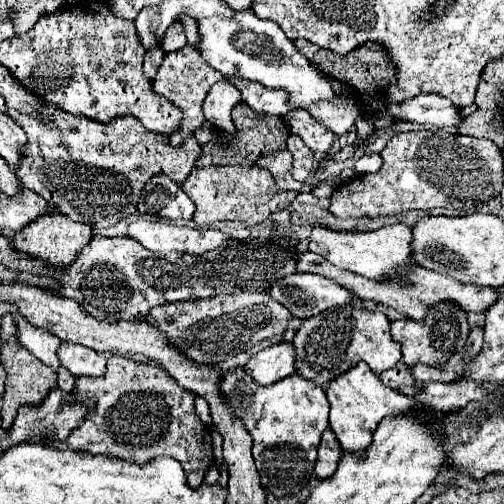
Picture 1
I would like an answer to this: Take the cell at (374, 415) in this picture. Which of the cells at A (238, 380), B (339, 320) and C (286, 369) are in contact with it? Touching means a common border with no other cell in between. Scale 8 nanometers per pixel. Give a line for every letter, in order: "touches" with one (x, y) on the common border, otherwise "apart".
A: touches (328, 406)
B: touches (351, 367)
C: apart

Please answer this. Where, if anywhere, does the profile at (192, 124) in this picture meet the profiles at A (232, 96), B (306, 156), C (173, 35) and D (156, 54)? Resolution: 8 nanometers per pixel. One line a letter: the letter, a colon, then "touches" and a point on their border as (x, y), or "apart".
A: touches (205, 98)
B: apart
C: touches (175, 50)
D: touches (159, 66)

